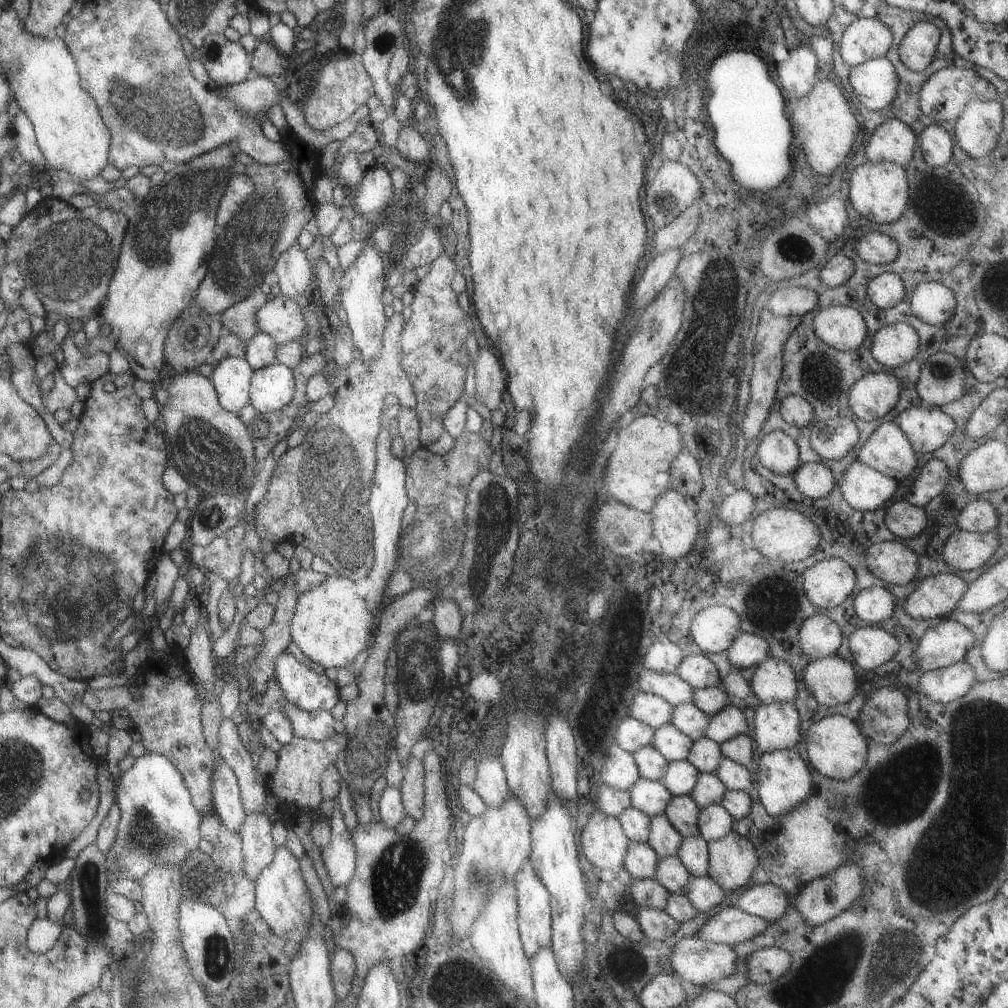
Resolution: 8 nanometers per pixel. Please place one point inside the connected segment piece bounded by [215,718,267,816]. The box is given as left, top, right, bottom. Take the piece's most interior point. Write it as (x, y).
(252, 790)

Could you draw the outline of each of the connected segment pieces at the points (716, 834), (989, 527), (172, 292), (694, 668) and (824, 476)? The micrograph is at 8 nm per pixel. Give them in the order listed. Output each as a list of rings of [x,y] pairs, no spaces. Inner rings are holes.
[[[721,804],[701,808],[699,816],[697,816],[699,836],[707,844],[715,842],[715,840],[721,840],[723,836],[727,836],[733,830],[733,822],[735,822],[735,818]]]
[[[983,496],[975,502],[965,504],[957,516],[957,530],[985,534],[993,532],[997,526],[999,526],[999,514],[989,500],[983,500]]]
[[[227,142],[185,164],[177,164],[165,174],[165,180],[151,186],[145,200],[137,206],[135,216],[125,226],[117,266],[109,280],[105,302],[95,316],[111,328],[109,336],[115,340],[115,350],[129,362],[131,374],[149,386],[159,378],[165,360],[165,336],[171,322],[193,302],[195,290],[209,272],[207,260],[213,256],[213,244],[219,234],[215,226],[217,202],[225,192],[237,152],[239,148]],[[137,344],[151,346],[143,366],[133,358]]]
[[[695,654],[685,656],[681,660],[681,664],[677,666],[675,674],[679,678],[683,678],[693,690],[703,690],[703,688],[711,688],[711,686],[721,684],[715,664],[709,658],[705,658],[703,654],[701,656],[695,656]]]
[[[801,464],[793,472],[793,480],[797,490],[811,500],[821,500],[837,488],[833,474],[823,464]]]

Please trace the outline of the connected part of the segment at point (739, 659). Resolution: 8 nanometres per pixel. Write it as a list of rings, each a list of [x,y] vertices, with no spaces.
[[[739,632],[737,638],[731,642],[731,646],[725,650],[725,656],[731,664],[731,668],[743,670],[749,666],[759,666],[765,660],[769,660],[769,642],[755,634]]]

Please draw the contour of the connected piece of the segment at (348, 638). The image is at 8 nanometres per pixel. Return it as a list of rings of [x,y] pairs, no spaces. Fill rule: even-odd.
[[[325,574],[317,586],[307,588],[297,598],[291,618],[291,642],[295,642],[299,652],[323,670],[345,668],[361,650],[369,646],[375,632],[375,622],[377,618],[373,618],[367,610],[367,604],[353,580],[339,574]]]

